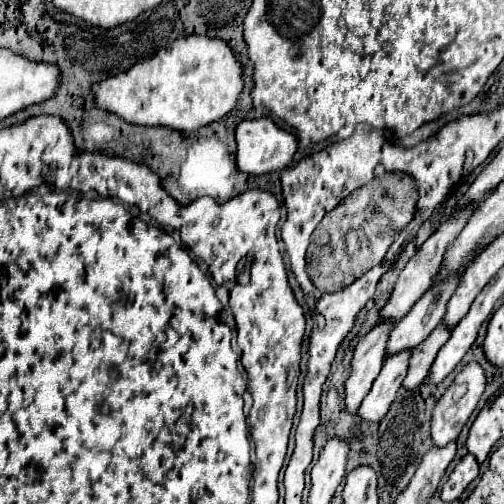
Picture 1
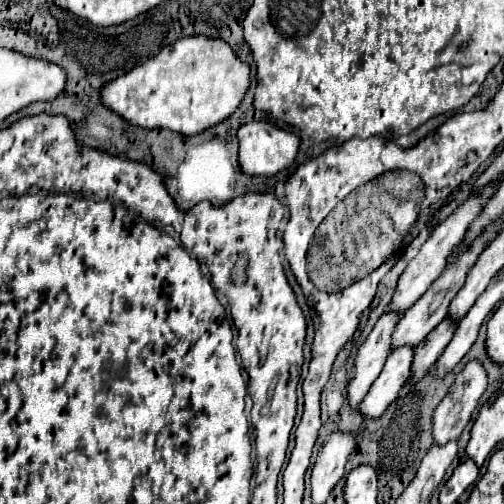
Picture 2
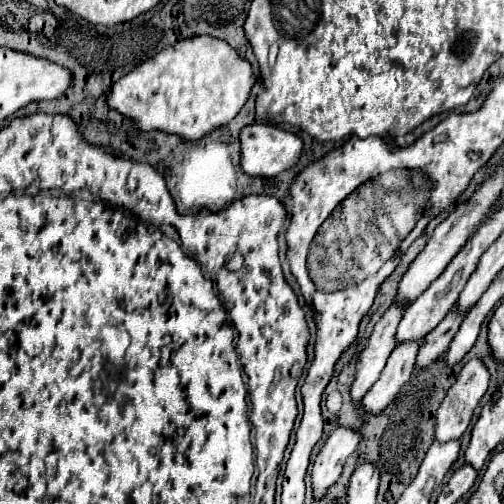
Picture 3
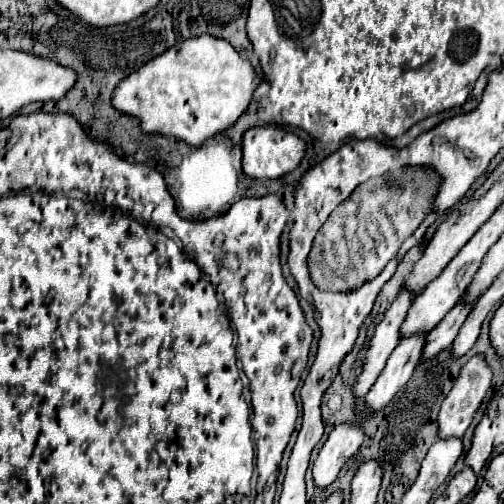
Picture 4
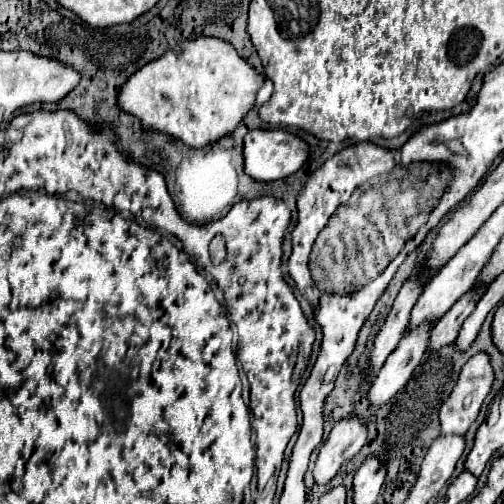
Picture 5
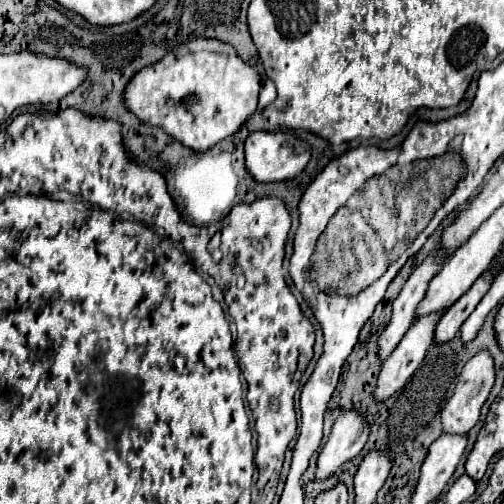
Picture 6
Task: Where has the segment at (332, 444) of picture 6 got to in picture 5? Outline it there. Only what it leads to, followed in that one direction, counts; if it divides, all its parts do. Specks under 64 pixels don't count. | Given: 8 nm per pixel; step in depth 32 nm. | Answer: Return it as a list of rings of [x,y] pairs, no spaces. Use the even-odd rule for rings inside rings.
[[[356,416],[336,422],[316,458],[314,466],[316,484],[328,484],[338,474],[340,466],[352,456],[356,456],[364,444],[366,428]]]

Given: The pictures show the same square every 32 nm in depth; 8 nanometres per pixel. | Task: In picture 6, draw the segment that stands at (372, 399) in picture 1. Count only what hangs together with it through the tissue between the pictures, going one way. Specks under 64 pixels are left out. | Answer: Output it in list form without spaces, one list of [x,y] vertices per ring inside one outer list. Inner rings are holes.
[[[442,314],[428,316],[428,320],[418,320],[404,334],[404,338],[396,346],[396,350],[386,358],[386,362],[380,368],[378,382],[376,382],[376,388],[372,392],[376,402],[386,402],[416,372],[416,368],[424,360],[426,350],[432,344],[432,332],[436,328],[434,324],[438,324],[440,318],[442,318]]]

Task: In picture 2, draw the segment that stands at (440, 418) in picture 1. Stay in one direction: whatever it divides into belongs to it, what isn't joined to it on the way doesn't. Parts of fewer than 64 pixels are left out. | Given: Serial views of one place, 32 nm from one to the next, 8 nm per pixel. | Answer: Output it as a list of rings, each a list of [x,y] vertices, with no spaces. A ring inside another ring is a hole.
[[[470,360],[464,370],[456,376],[454,384],[434,410],[432,436],[436,444],[446,444],[458,440],[464,426],[468,424],[474,408],[478,406],[480,396],[486,390],[488,376],[476,360]]]

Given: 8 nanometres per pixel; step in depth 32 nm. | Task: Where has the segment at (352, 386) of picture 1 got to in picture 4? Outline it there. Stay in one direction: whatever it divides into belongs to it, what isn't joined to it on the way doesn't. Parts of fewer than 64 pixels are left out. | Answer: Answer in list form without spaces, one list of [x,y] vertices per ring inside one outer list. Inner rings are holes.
[[[400,292],[398,298],[394,300],[394,304],[386,310],[382,322],[376,326],[374,336],[370,340],[370,346],[364,354],[364,364],[362,364],[360,376],[354,384],[356,398],[362,398],[372,388],[378,374],[386,366],[388,356],[398,346],[398,340],[400,340],[398,330],[400,330],[400,324],[404,322],[404,312],[408,312],[412,300],[414,300],[412,296],[404,296],[404,292]]]

